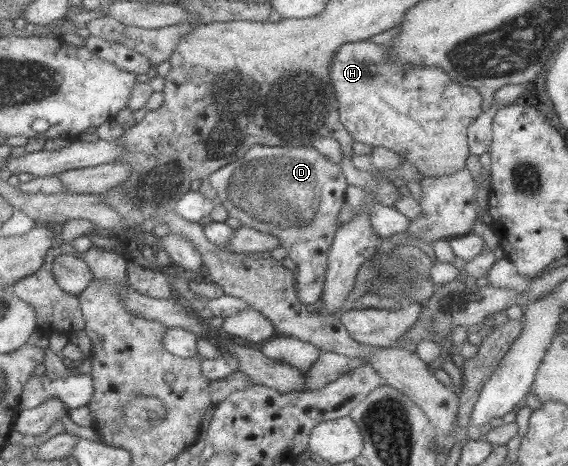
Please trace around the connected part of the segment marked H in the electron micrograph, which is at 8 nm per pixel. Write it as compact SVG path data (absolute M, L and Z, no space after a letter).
M368 40L347 42L332 57L329 64L331 86L339 104L339 121L356 142L368 146L384 146L416 167L423 177L440 177L465 168L469 156L466 128L483 110L481 94L472 87L452 82L437 66L416 65L416 68L387 60L387 46Z

